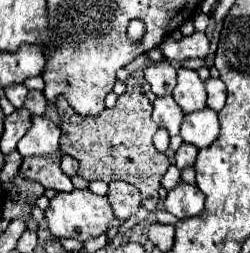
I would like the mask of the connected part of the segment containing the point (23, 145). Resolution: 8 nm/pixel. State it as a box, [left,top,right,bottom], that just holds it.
[20,115,60,155]

